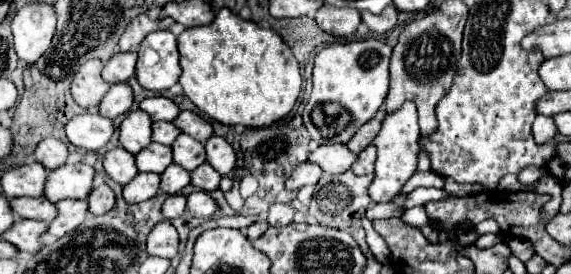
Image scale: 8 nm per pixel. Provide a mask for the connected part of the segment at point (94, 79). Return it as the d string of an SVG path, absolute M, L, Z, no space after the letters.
M93 58L93 60L87 60L75 72L73 82L71 82L71 96L73 96L73 100L81 108L87 108L87 110L97 108L99 106L99 100L111 88L111 84L107 84L101 78L101 68L103 68L103 62L97 60L97 58Z

